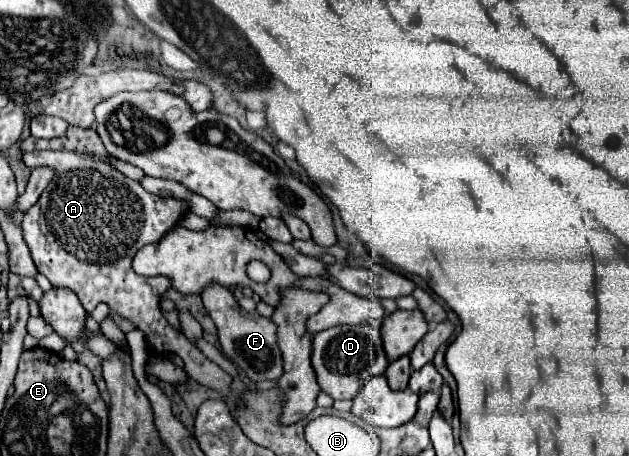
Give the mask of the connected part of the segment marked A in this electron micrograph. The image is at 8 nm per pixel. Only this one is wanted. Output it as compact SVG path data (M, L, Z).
M32 151L28 161L28 167L50 165L56 169L54 179L38 203L24 213L20 225L38 271L56 289L72 289L88 313L98 303L106 303L116 315L144 331L152 357L178 355L184 359L186 371L200 377L200 385L226 395L232 377L206 359L160 311L160 297L170 289L169 279L160 275L140 277L130 265L138 249L148 243L158 243L164 233L180 225L188 213L188 201L156 197L114 167L100 161L86 161L70 151Z

